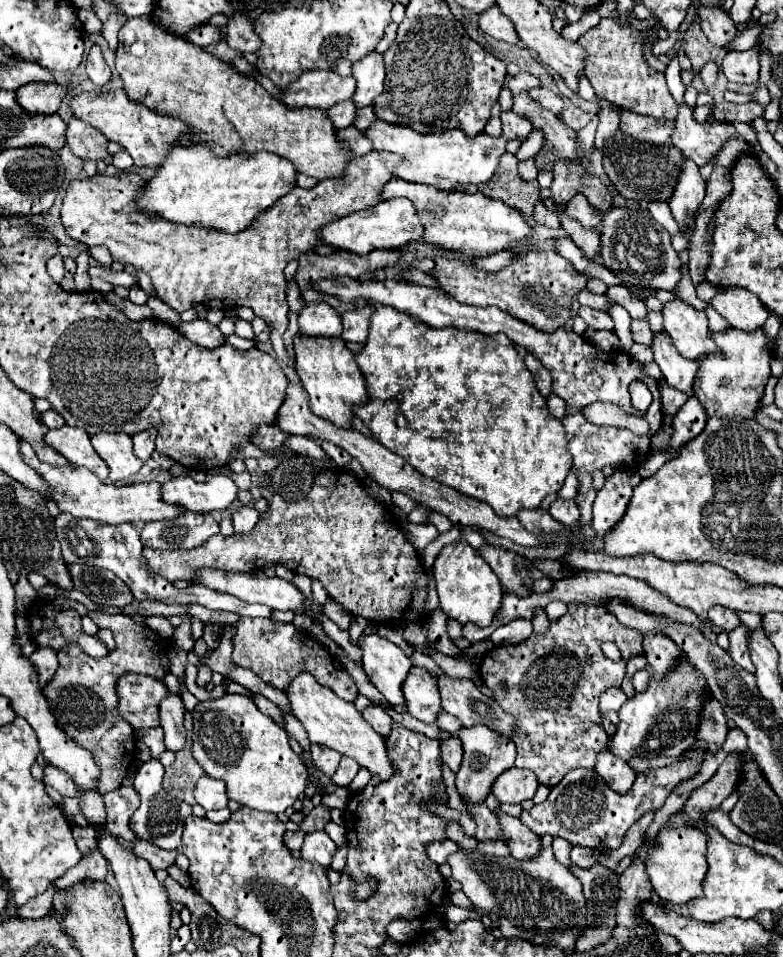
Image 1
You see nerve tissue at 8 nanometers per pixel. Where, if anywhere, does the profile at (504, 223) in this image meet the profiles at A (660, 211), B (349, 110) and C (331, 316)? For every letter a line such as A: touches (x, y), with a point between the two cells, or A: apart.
A: apart
B: apart
C: apart

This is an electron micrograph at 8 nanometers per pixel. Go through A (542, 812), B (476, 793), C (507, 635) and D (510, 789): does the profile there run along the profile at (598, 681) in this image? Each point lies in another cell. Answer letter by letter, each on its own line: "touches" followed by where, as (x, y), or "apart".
A: touches (570, 770)
B: touches (516, 749)
C: touches (515, 643)
D: touches (531, 770)

